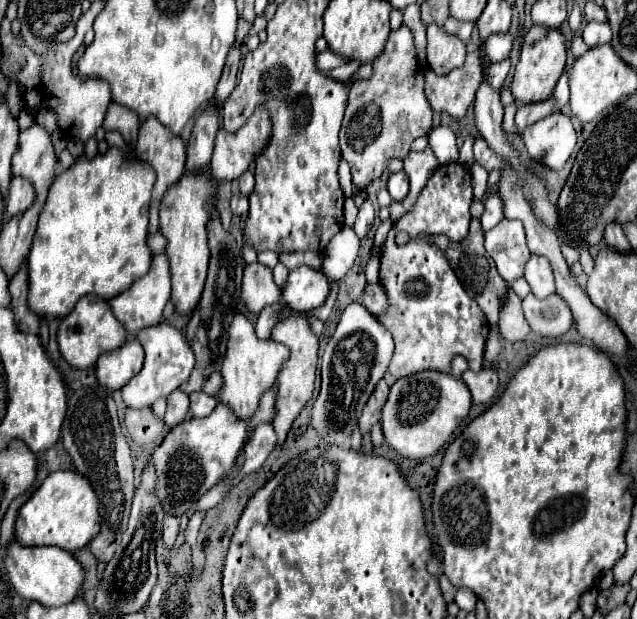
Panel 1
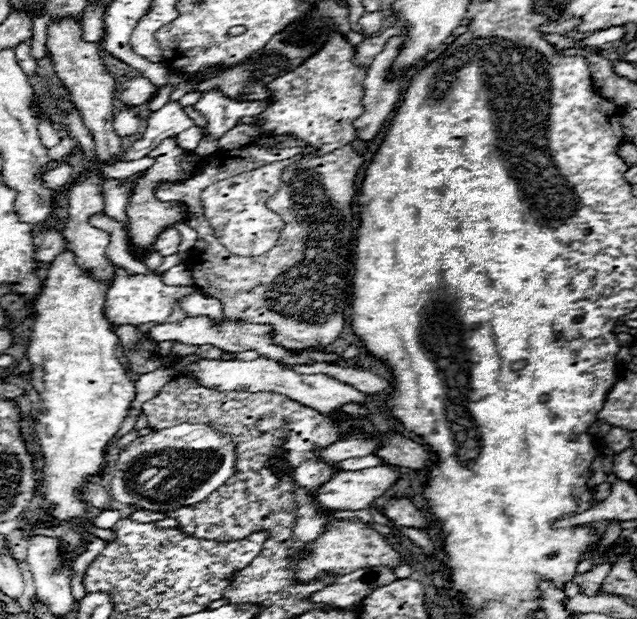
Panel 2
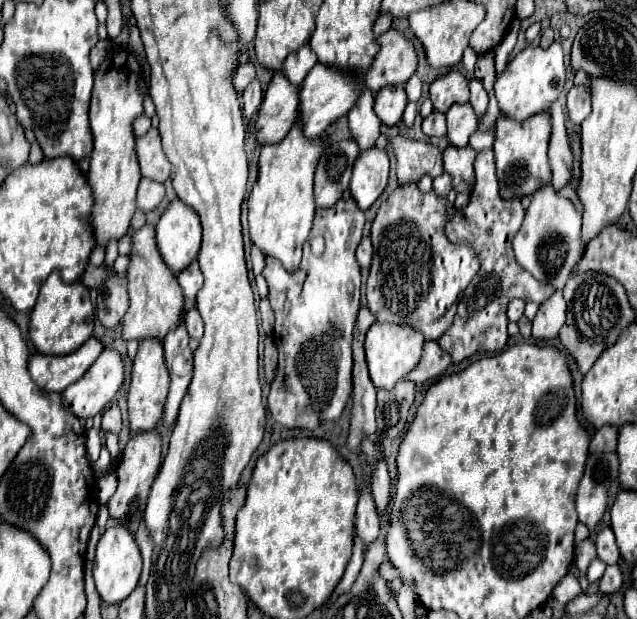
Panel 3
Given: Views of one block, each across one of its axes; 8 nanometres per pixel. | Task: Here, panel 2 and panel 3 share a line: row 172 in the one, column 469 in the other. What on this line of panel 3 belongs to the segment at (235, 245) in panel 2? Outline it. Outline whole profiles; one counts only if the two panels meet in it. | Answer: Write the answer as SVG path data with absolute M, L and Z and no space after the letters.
M416 184L398 186L382 202L370 232L372 244L374 244L374 256L372 256L370 276L368 276L368 290L366 290L368 308L372 308L378 322L394 322L404 326L400 320L406 320L406 326L420 330L426 340L438 340L448 330L452 316L456 316L456 304L458 304L460 292L464 292L464 288L480 270L480 262L470 244L464 244L462 248L460 244L454 244L444 236L444 230L442 230L444 214L446 214L444 198L436 196L434 192L422 194Z

